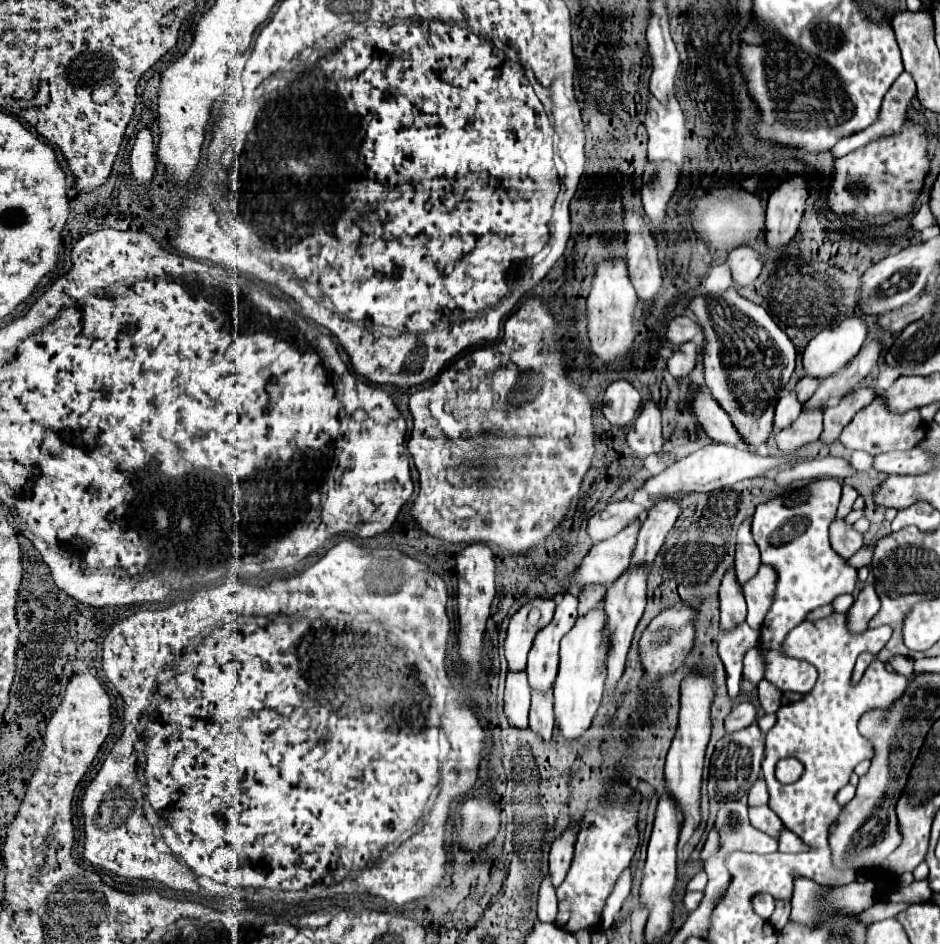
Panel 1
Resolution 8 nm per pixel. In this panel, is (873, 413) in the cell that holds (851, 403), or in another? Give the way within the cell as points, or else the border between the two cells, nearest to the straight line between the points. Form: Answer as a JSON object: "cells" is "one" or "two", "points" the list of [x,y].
{"cells":"two","points":[[839,439],[842,430],[852,421],[852,418],[855,418],[855,415],[860,410],[871,404],[878,394]]}

